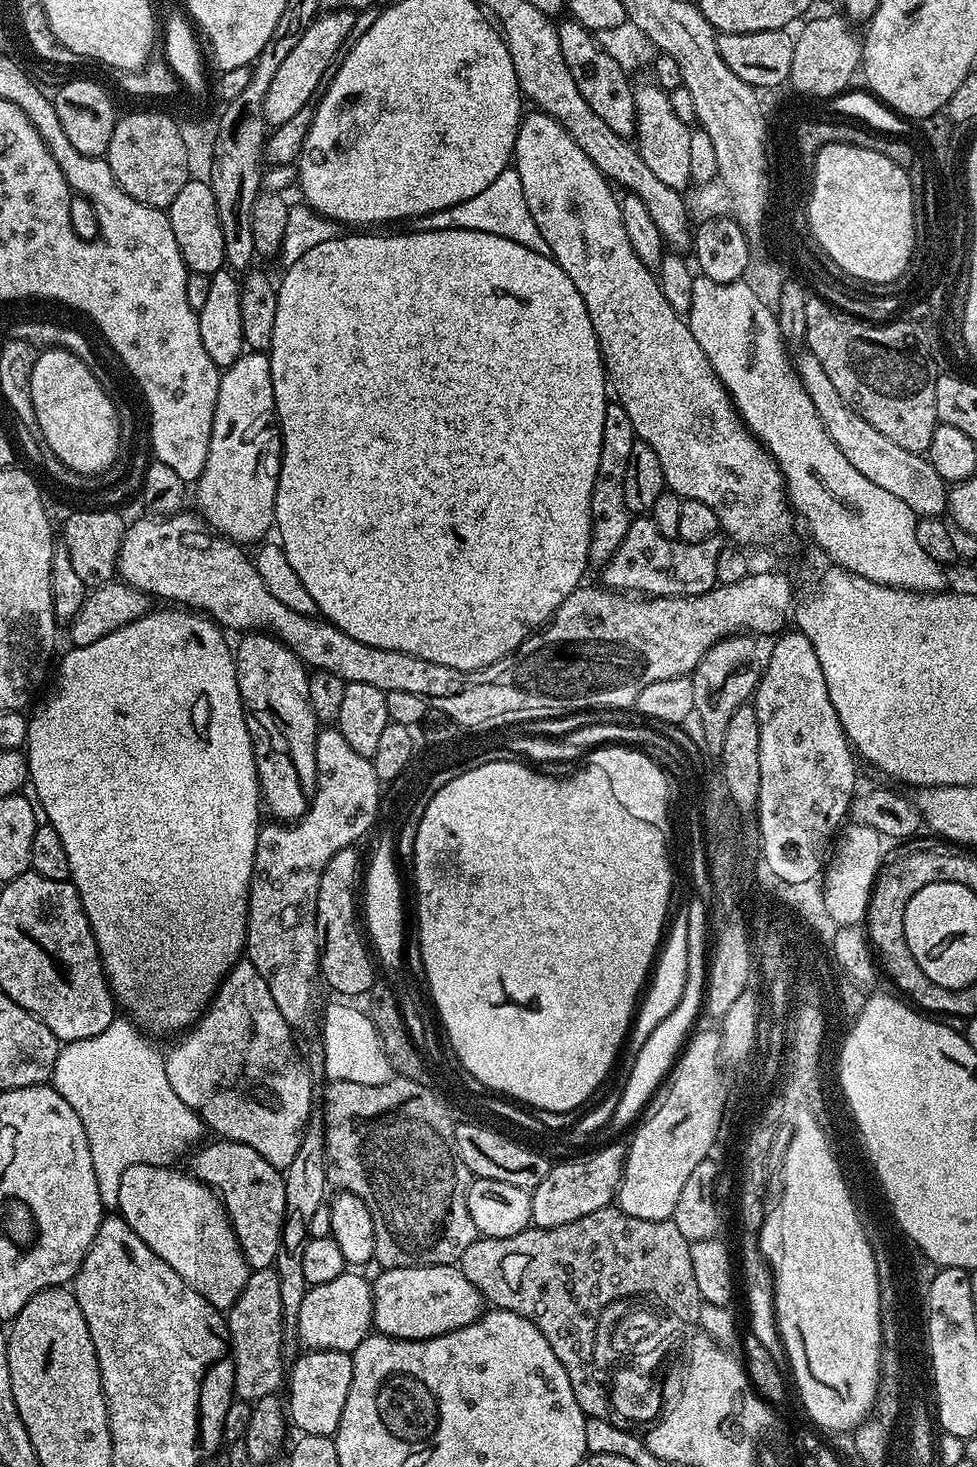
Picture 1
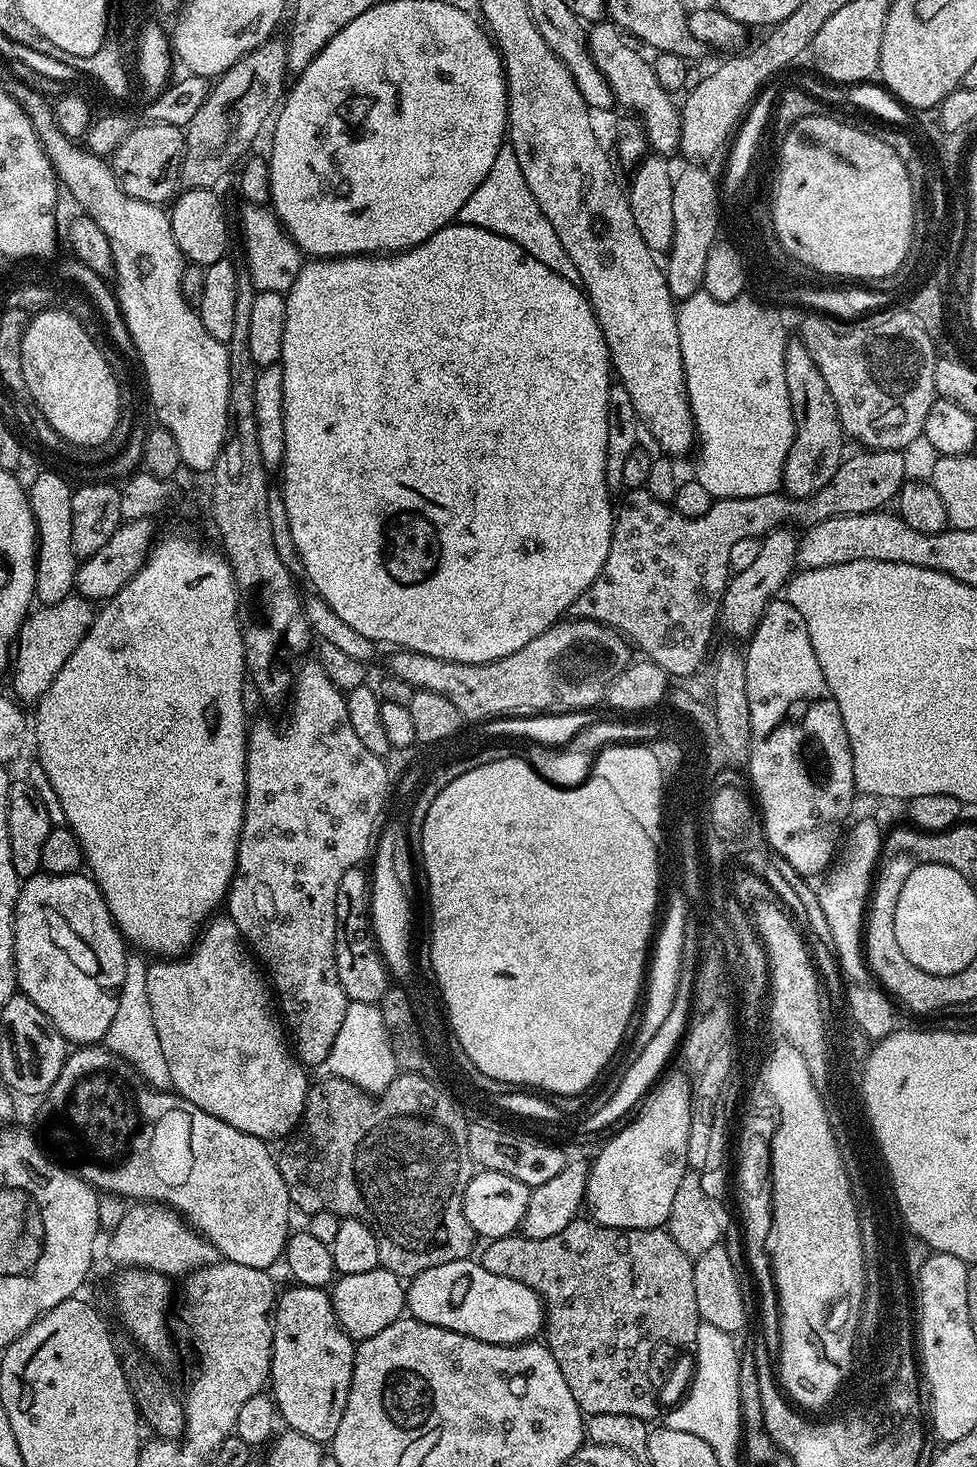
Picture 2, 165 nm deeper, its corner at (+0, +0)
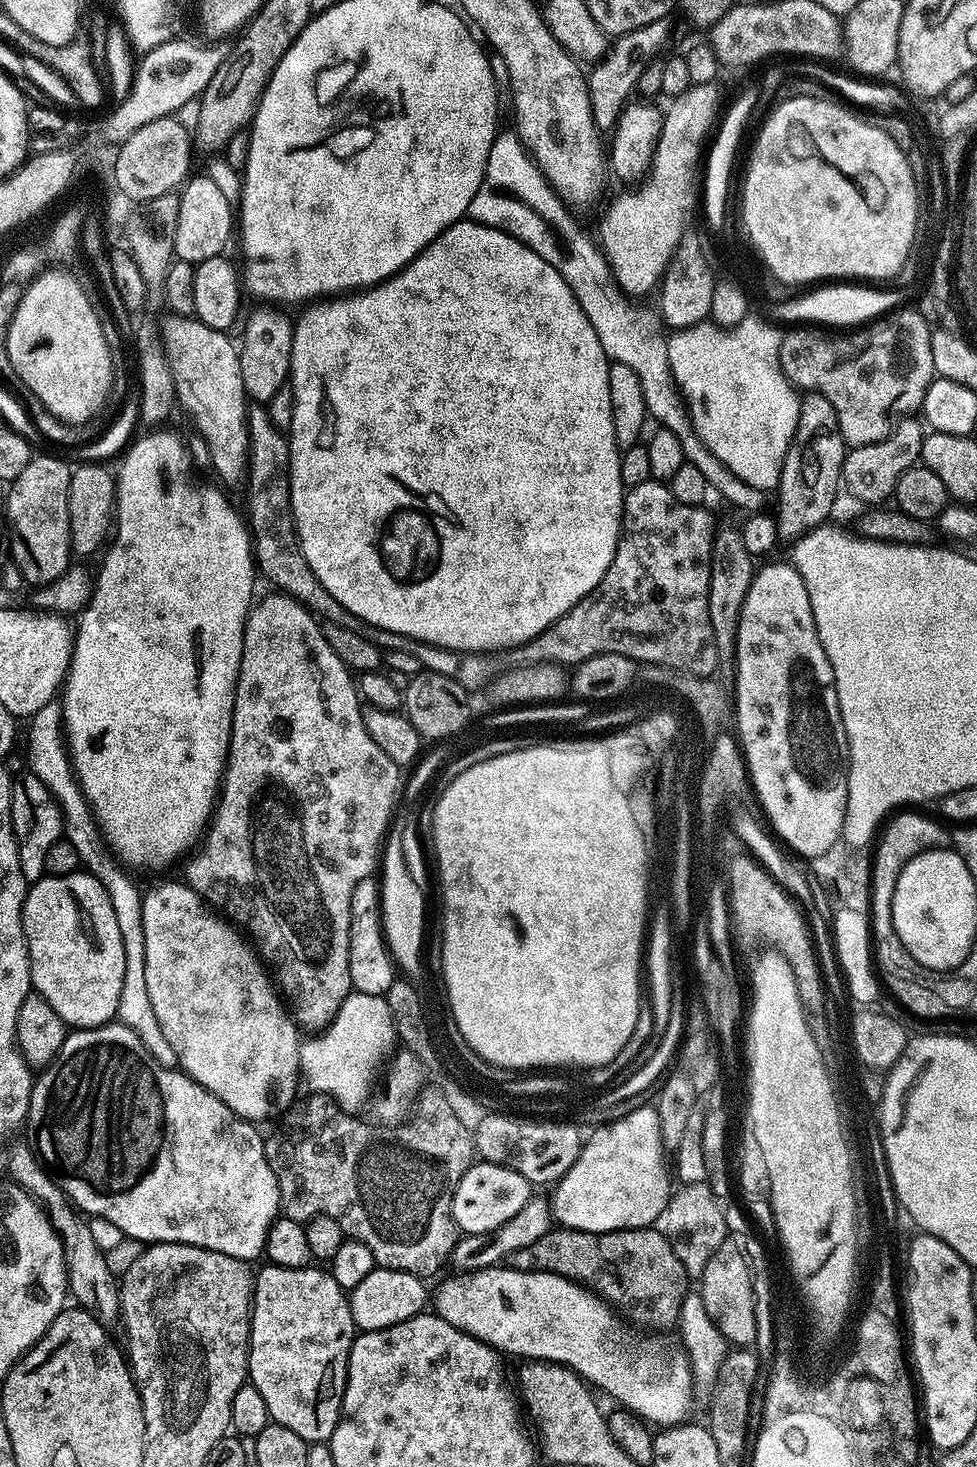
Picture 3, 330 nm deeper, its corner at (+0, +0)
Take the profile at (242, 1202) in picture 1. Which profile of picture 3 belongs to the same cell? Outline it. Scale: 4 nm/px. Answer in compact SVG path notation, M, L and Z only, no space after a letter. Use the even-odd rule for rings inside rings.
M109 1022L97 1028L69 1031L68 1037L62 1042L62 1050L58 1050L52 1063L35 1077L26 1132L27 1128L27 1147L71 1203L89 1217L106 1218L106 1222L114 1222L114 1226L118 1226L118 1230L122 1230L127 1239L148 1244L189 1244L206 1250L218 1250L218 1254L230 1254L230 1258L252 1262L256 1255L259 1257L263 1253L266 1234L281 1215L278 1178L274 1178L274 1170L270 1170L270 1162L266 1162L265 1137L260 1136L256 1129L259 1127L253 1121L243 1120L238 1114L234 1114L234 1110L230 1110L226 1102L214 1098L210 1090L192 1080L179 1067L167 1068L158 1063L150 1050L146 1050L146 1046L142 1044L142 1038L125 1024Z

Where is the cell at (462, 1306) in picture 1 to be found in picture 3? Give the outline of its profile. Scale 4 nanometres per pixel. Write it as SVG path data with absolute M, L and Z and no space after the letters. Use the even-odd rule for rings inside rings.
M511 1266L483 1268L467 1274L452 1274L434 1292L434 1304L435 1300L436 1315L450 1322L450 1326L489 1344L501 1354L509 1352L512 1356L524 1356L520 1358L528 1362L542 1360L569 1368L597 1393L605 1392L610 1399L617 1400L619 1407L657 1429L675 1428L689 1419L694 1389L692 1363L679 1339L660 1332L664 1330L641 1330L633 1326L603 1296L597 1296L592 1289L574 1280L553 1272L519 1272Z

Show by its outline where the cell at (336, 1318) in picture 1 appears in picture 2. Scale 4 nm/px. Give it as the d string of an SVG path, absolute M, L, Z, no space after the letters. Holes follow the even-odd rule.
M388 1268L366 1270L366 1274L346 1274L331 1285L332 1312L344 1328L344 1333L359 1342L386 1330L406 1312L406 1284Z

